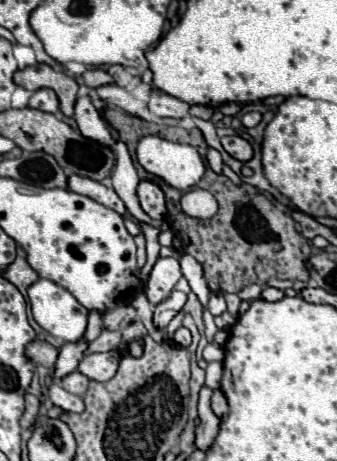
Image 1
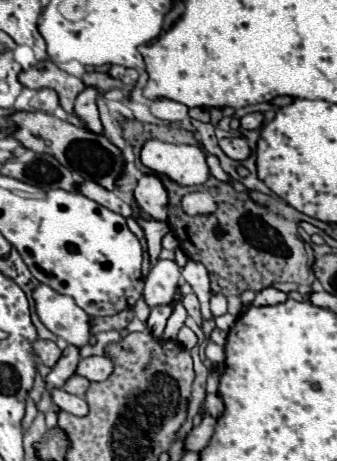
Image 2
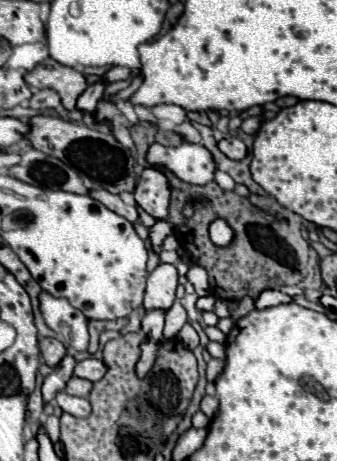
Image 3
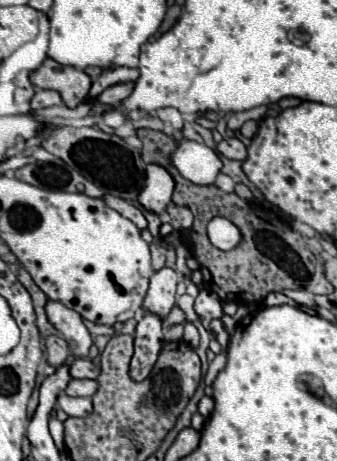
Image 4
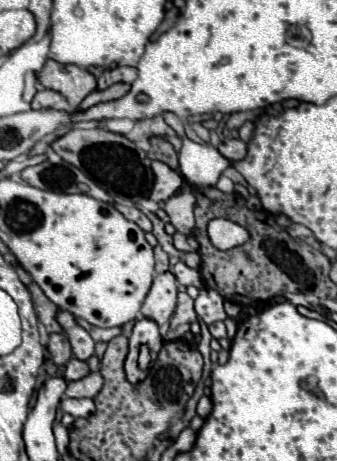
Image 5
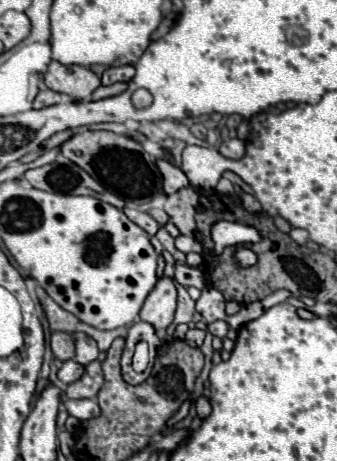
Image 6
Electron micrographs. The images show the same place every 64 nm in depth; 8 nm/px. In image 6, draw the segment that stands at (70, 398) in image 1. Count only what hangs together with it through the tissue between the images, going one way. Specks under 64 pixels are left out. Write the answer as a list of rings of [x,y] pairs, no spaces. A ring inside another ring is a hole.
[[[88,398],[88,400],[66,400],[64,406],[66,406],[68,414],[72,414],[78,420],[90,420],[90,418],[100,416],[100,406],[96,404],[94,398]]]

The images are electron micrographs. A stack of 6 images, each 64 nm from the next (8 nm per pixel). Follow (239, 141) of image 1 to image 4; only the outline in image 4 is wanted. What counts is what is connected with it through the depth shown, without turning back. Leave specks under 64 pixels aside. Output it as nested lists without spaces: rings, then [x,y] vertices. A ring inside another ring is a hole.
[[[224,138],[218,144],[218,152],[230,160],[244,160],[246,158],[246,146],[238,138]]]

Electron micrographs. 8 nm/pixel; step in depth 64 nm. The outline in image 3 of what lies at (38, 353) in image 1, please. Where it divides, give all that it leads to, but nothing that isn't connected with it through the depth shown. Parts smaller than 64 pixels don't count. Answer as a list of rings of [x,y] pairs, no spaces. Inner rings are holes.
[[[40,338],[38,340],[38,348],[42,352],[42,360],[48,364],[48,366],[56,366],[60,364],[60,360],[64,358],[66,354],[66,348],[62,342],[58,342],[56,338]]]

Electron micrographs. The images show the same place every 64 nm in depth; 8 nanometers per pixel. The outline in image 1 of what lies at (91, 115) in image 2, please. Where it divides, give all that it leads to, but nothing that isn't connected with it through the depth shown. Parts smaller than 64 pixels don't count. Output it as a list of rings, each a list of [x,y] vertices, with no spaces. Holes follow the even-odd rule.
[[[88,96],[78,98],[76,100],[76,112],[74,112],[74,120],[78,124],[78,130],[84,138],[90,138],[94,142],[98,142],[100,146],[114,146],[114,136],[110,134],[108,126],[104,124],[100,112],[92,106],[92,100]]]

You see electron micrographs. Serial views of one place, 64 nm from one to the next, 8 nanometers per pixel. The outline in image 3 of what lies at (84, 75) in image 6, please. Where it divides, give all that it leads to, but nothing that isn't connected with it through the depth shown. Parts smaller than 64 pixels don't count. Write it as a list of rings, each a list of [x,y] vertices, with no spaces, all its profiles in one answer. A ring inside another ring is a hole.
[[[52,58],[42,60],[34,70],[26,72],[24,80],[26,80],[28,86],[34,86],[34,88],[56,90],[62,98],[62,106],[70,112],[74,110],[78,96],[88,86],[84,74],[80,74],[80,72],[68,68],[68,66],[62,66]]]

